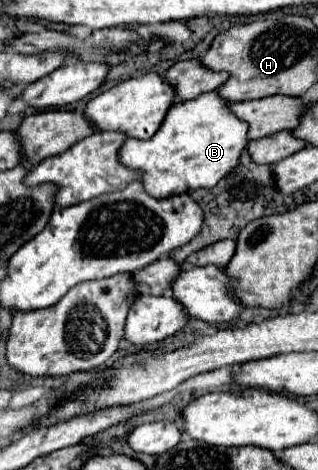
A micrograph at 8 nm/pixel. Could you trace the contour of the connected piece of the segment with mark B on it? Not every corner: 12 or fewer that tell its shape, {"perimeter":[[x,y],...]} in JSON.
{"perimeter":[[216,91],[174,103],[124,167],[164,199],[214,187],[248,145]]}

